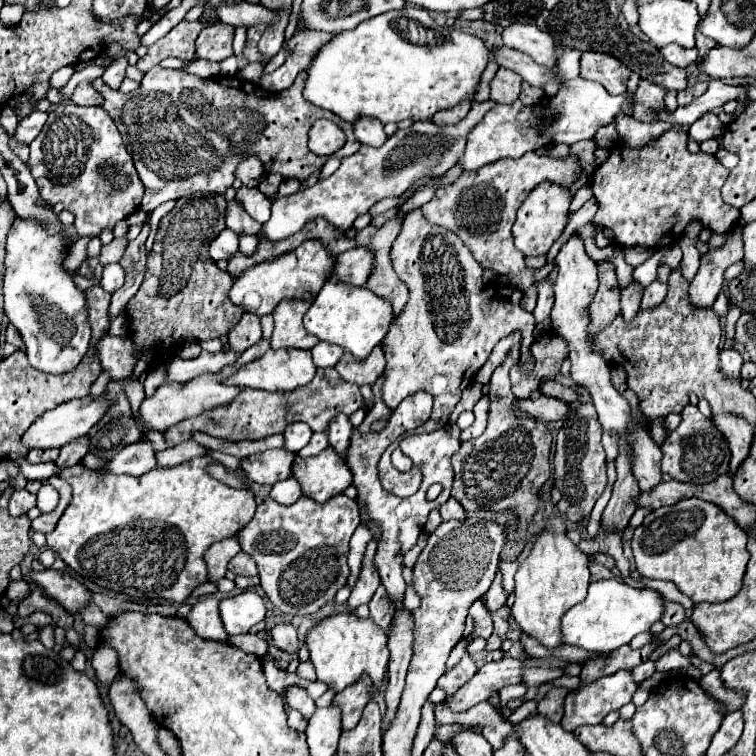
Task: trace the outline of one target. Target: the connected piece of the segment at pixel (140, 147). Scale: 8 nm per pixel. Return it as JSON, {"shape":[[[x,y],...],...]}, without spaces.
{"shape":[[[154,66],[144,74],[140,88],[130,94],[112,90],[100,78],[96,78],[92,86],[104,96],[102,108],[112,116],[114,124],[118,126],[124,146],[134,160],[134,166],[138,170],[142,184],[146,186],[146,194],[142,198],[142,210],[150,214],[156,206],[168,200],[176,200],[180,196],[190,196],[198,190],[224,194],[236,180],[238,164],[248,156],[258,156],[262,160],[264,176],[282,174],[282,178],[286,180],[310,178],[326,162],[326,156],[318,156],[308,148],[308,132],[318,118],[332,120],[346,134],[346,144],[338,152],[334,152],[334,156],[344,158],[354,154],[360,148],[360,142],[354,138],[352,126],[336,118],[336,114],[322,110],[318,106],[312,106],[308,100],[304,100],[304,94],[302,94],[304,82],[306,82],[306,70],[298,74],[298,78],[290,88],[278,94],[270,94],[262,90],[258,84],[244,82],[242,78],[236,78],[236,76],[220,76],[220,78],[206,80],[206,78],[188,74],[182,68],[172,70],[172,68]]]}

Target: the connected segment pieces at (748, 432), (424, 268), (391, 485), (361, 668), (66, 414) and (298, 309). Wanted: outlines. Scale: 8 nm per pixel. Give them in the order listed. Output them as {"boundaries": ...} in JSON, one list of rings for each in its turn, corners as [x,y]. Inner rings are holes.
{"boundaries":[[[[718,414],[712,420],[714,420],[716,428],[728,440],[730,454],[732,454],[728,476],[732,476],[742,466],[740,462],[744,462],[744,458],[748,458],[750,444],[754,438],[754,430],[752,430],[752,426],[748,426],[748,422],[744,422],[744,418],[728,418],[728,414]]],[[[416,208],[404,216],[402,230],[392,244],[390,260],[392,260],[394,272],[408,286],[410,300],[404,308],[404,314],[400,314],[400,318],[390,326],[390,332],[382,340],[382,348],[386,354],[386,370],[384,370],[386,382],[382,388],[382,398],[384,398],[386,406],[396,408],[406,396],[412,396],[418,390],[432,394],[432,398],[434,398],[432,418],[415,429],[413,434],[429,433],[448,426],[448,416],[454,410],[454,406],[458,404],[462,390],[472,384],[476,372],[486,364],[496,342],[510,336],[512,332],[522,334],[520,368],[524,370],[524,374],[530,374],[534,370],[536,360],[530,352],[530,346],[534,342],[536,322],[530,312],[524,312],[520,308],[522,292],[514,286],[502,286],[502,296],[492,294],[494,290],[482,282],[482,266],[472,258],[468,246],[454,232],[428,224],[422,210]]],[[[397,439],[391,443],[386,449],[386,452],[382,454],[380,462],[378,462],[378,474],[380,474],[380,482],[382,486],[386,488],[388,492],[392,492],[394,496],[400,496],[400,498],[408,498],[412,496],[420,482],[422,482],[422,474],[418,468],[412,468],[410,472],[398,472],[392,462],[390,462],[390,454],[399,447],[401,439]]],[[[334,614],[330,618],[324,618],[306,634],[306,644],[310,648],[310,660],[314,662],[318,680],[328,684],[330,690],[340,692],[346,686],[358,682],[364,674],[368,674],[372,680],[372,698],[376,698],[376,694],[384,688],[388,662],[386,632],[380,630],[370,618],[358,620],[350,614]]],[[[90,396],[86,398],[78,398],[78,400],[70,400],[70,402],[64,402],[60,406],[56,406],[54,410],[48,410],[46,414],[42,414],[22,436],[22,446],[26,448],[62,448],[66,444],[70,444],[72,440],[88,434],[88,430],[104,416],[104,412],[108,410],[110,406],[110,400],[106,400],[104,396],[98,396],[96,400],[90,400]]],[[[280,302],[276,306],[274,316],[274,334],[272,334],[272,350],[280,348],[312,348],[320,340],[316,336],[308,336],[302,326],[302,316],[306,314],[310,302]]]]}

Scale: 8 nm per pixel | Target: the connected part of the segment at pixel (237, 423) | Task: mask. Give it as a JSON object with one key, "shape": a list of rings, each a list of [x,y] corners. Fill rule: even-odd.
{"shape":[[[318,368],[316,378],[308,382],[308,386],[300,386],[290,392],[266,392],[266,390],[244,388],[242,394],[236,398],[236,402],[232,402],[230,406],[220,406],[216,410],[208,410],[208,414],[200,414],[196,418],[178,422],[176,426],[170,426],[164,436],[166,436],[168,446],[176,446],[188,440],[190,432],[194,430],[202,430],[210,436],[224,438],[230,442],[260,440],[260,438],[282,432],[288,424],[296,420],[306,422],[314,432],[322,432],[328,428],[328,424],[332,422],[336,414],[344,412],[350,416],[360,406],[362,406],[362,394],[358,386],[344,382],[334,368]],[[246,436],[254,436],[254,438],[246,438]]]}

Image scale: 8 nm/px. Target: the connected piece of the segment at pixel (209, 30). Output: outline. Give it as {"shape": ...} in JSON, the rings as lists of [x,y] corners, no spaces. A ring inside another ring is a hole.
{"shape":[[[218,20],[210,26],[204,26],[198,40],[196,40],[196,58],[220,62],[232,56],[232,40],[234,40],[234,26]]]}

